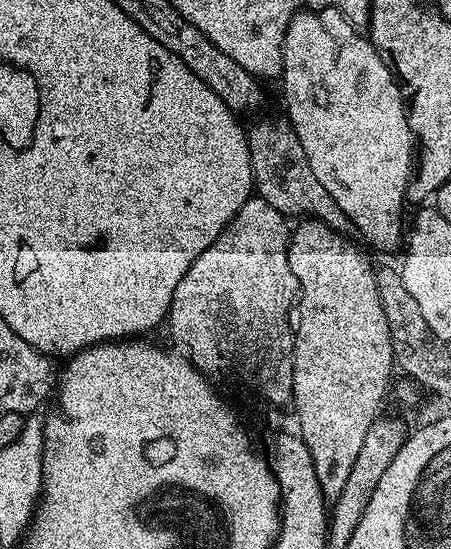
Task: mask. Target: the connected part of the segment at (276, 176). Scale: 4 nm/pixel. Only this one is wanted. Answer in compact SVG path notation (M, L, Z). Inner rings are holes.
M279 115L276 121L259 121L252 129L246 130L247 146L251 152L251 174L255 180L253 189L265 203L269 203L284 218L314 219L325 223L342 237L356 236L355 224L337 207L333 195L321 187L317 175L313 175L313 167L309 167L309 159L305 159L305 147L301 147L301 139L293 131L286 116Z

